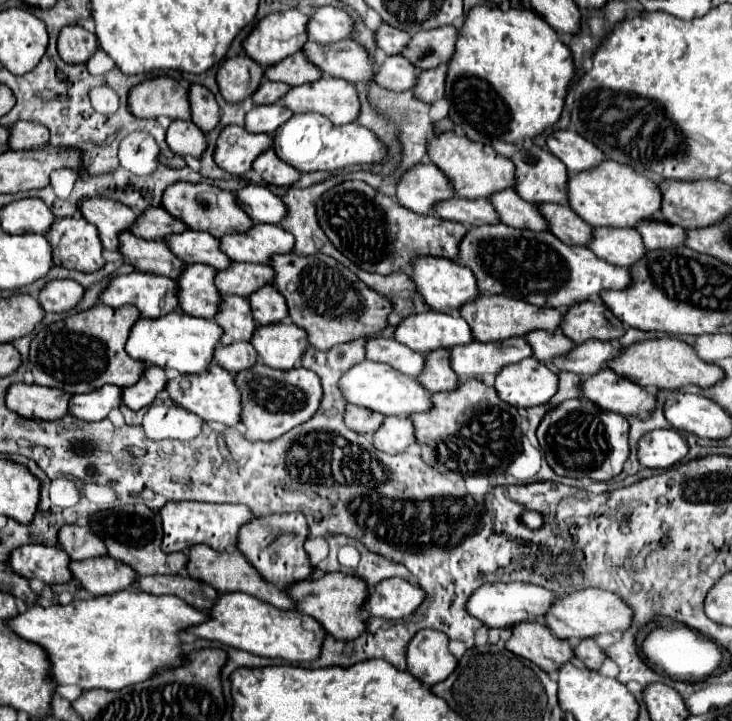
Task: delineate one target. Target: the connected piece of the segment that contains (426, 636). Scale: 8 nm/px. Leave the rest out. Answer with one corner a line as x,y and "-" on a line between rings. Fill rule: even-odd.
422,629
408,645
408,673
426,687
446,679
458,659
448,651
448,637
442,631

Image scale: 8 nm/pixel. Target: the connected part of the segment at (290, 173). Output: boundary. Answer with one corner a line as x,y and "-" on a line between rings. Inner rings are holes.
272,149
264,151
256,161
254,161
254,171
260,171
262,179
268,183
268,185
280,185
280,187
292,187
298,179
300,179
300,173
292,167
292,165
286,165

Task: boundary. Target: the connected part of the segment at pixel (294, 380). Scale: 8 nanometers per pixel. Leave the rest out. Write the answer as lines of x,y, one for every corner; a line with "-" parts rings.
256,363
252,369
236,373
236,385
242,393
242,423
240,429
248,439
270,441
296,425
306,423
322,403
322,385
314,371
304,367
278,371
268,365

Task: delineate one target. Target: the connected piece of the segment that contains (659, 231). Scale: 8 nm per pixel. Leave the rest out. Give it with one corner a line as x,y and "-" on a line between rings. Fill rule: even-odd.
642,221
636,225
648,249
676,249
686,245
686,229
662,221

